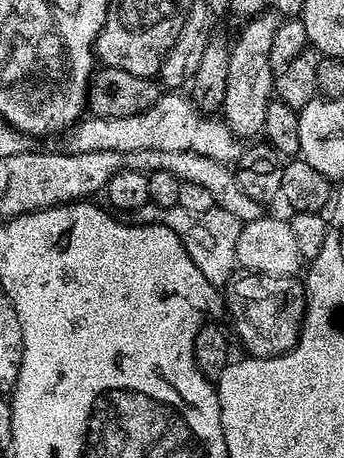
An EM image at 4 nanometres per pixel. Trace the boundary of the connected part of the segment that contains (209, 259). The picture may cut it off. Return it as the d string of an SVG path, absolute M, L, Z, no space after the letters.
M147 202L135 212L135 219L138 223L158 223L163 225L166 231L175 233L183 241L186 255L191 257L191 261L195 265L199 265L199 273L202 279L206 279L210 285L225 285L234 278L235 272L238 270L237 242L243 224L231 213L227 213L227 209L214 205L207 213L187 213L187 209L182 207L160 207Z

